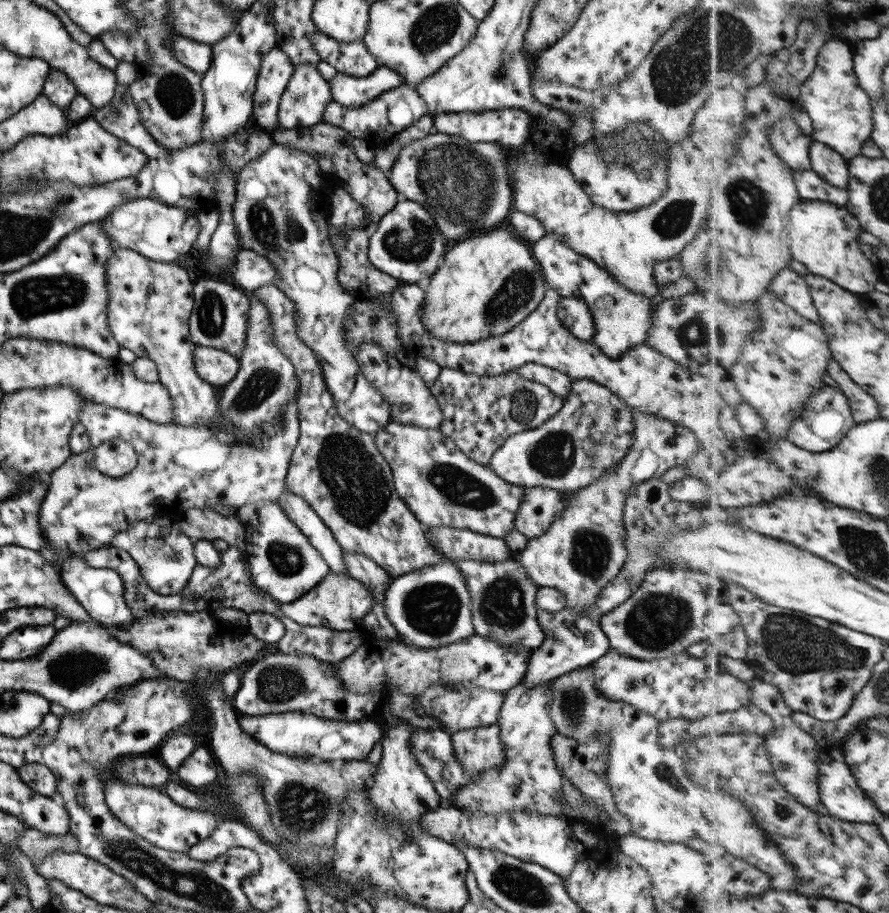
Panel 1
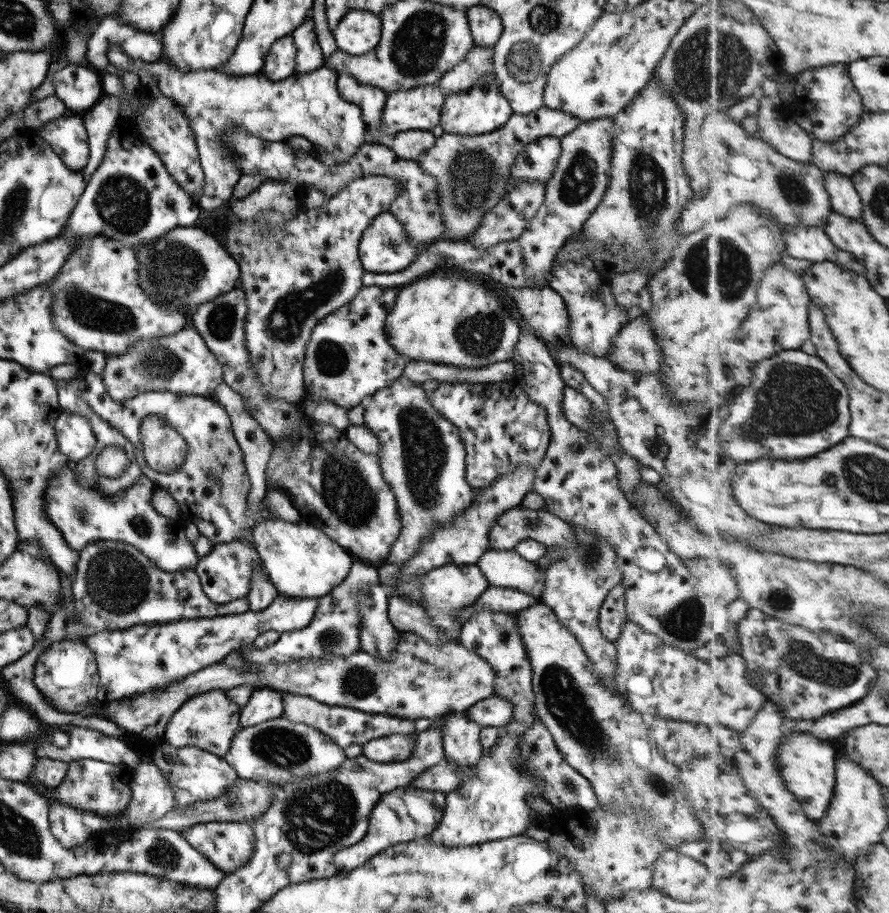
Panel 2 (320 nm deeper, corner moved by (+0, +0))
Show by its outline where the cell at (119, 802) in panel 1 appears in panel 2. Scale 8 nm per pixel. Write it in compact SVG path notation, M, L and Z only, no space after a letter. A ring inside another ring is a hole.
M205 822L197 823L181 831L183 838L202 854L215 868L229 875L250 859L254 851L254 834L249 823Z

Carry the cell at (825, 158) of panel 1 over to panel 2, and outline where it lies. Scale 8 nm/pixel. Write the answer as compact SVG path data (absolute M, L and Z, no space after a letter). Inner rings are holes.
M825 171L826 186L832 198L834 212L849 218L862 219L865 205L851 177L838 172Z

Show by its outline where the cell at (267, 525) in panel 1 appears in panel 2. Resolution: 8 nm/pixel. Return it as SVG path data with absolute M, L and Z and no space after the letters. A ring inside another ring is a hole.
M279 519L261 521L251 528L250 536L251 545L259 555L263 571L278 594L283 597L297 599L325 597L347 576L353 563L351 556L336 542L331 541L321 531L302 522L291 523Z

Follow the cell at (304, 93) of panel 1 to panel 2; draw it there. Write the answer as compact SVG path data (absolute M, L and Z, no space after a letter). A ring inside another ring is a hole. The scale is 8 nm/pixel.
M312 10L289 35L296 49L294 74L303 74L322 66L324 58L316 40Z

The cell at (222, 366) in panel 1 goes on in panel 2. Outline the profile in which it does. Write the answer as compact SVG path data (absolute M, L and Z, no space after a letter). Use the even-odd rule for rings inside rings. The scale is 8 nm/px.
M189 325L164 337L135 341L124 353L108 354L104 359L106 363L100 372L103 387L116 402L127 401L139 392L149 391L203 397L222 382L221 365Z

